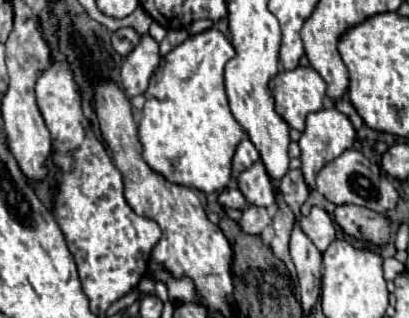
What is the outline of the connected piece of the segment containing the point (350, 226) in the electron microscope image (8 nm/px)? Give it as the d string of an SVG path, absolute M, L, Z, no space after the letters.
M339 205L333 211L335 223L341 225L341 229L357 239L383 245L389 239L389 223L383 215L363 209L359 205Z

